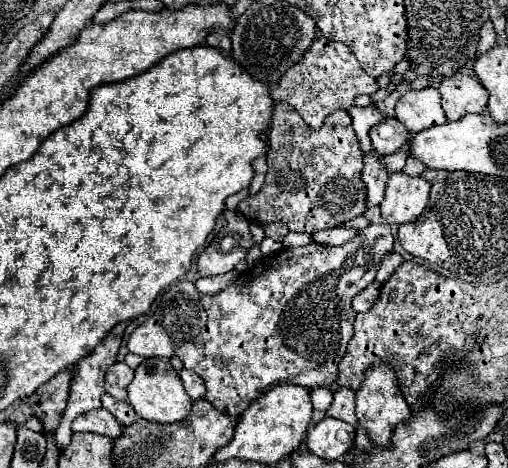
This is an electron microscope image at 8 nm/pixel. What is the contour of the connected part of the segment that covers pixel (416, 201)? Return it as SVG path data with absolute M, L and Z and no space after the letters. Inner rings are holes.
M392 172L388 178L386 198L380 204L384 220L396 226L416 220L426 210L430 186L432 184L422 176Z

